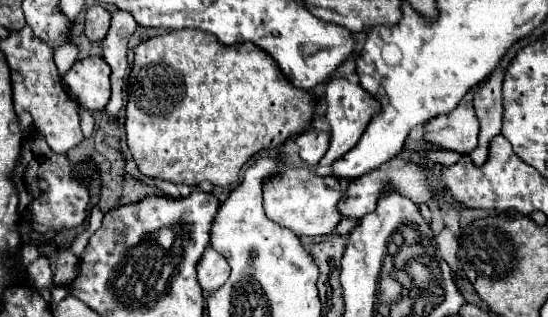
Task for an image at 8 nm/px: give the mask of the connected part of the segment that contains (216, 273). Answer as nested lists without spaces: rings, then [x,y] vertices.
[[[208,247],[202,259],[198,261],[198,283],[202,291],[214,293],[218,287],[226,283],[228,275],[230,275],[230,265],[226,263],[226,259],[220,253],[216,253],[212,247]]]

